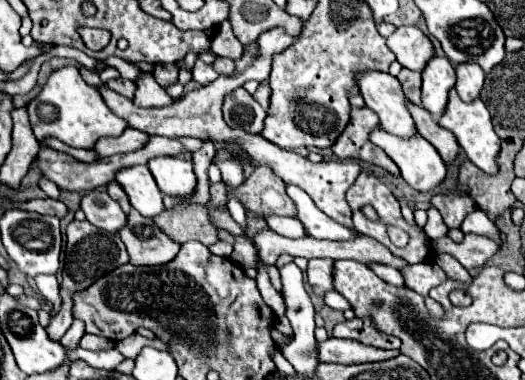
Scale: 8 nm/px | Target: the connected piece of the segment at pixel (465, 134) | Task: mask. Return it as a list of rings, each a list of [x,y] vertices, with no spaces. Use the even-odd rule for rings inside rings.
[[[452,90],[450,92],[450,100],[448,100],[448,108],[444,112],[444,116],[440,118],[440,126],[444,126],[446,130],[450,130],[458,144],[462,144],[462,150],[466,152],[468,160],[472,160],[480,170],[484,170],[486,174],[496,174],[498,172],[498,154],[500,154],[500,138],[494,132],[492,126],[492,118],[488,108],[484,106],[482,100],[474,100],[470,104],[462,102],[460,96]]]

